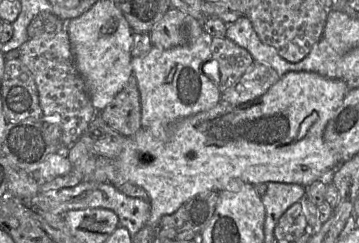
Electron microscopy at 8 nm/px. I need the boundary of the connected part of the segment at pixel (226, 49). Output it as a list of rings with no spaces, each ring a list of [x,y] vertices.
[[[227,37],[210,39],[210,50],[212,60],[218,63],[220,79],[216,86],[221,94],[232,87],[255,62],[247,50]]]

